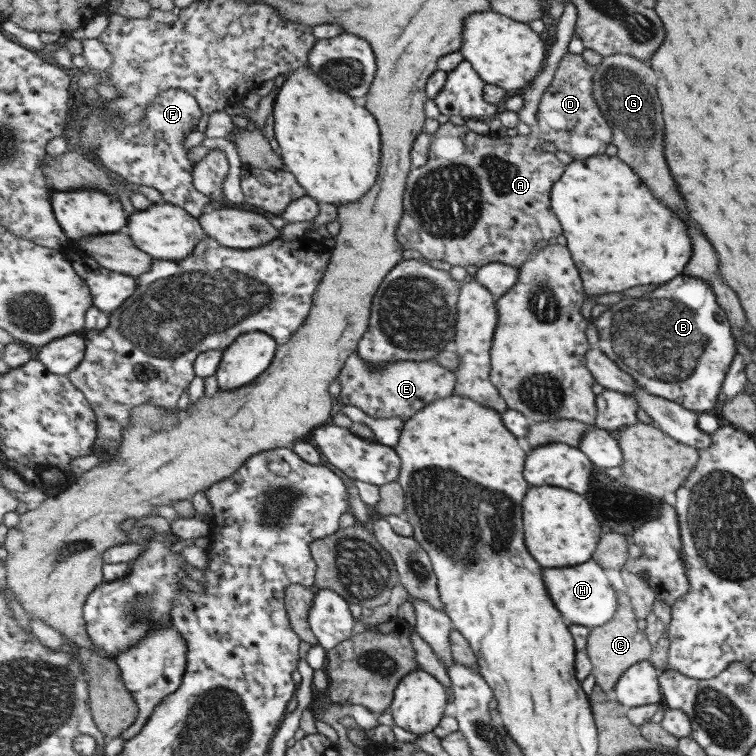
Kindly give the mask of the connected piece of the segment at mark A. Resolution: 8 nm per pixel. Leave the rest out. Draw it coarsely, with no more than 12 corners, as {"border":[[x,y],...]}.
{"border":[[448,121],[397,232],[451,264],[521,267],[563,234],[568,164],[540,136]]}

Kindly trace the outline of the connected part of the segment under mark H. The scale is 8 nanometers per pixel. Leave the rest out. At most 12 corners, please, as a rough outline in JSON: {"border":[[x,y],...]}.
{"border":[[597,559],[547,570],[551,599],[569,626],[592,629],[622,598]]}

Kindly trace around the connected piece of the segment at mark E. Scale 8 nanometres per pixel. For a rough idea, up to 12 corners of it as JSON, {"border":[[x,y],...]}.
{"border":[[358,353],[337,380],[344,406],[408,422],[453,395],[457,373],[429,360],[373,368]]}

